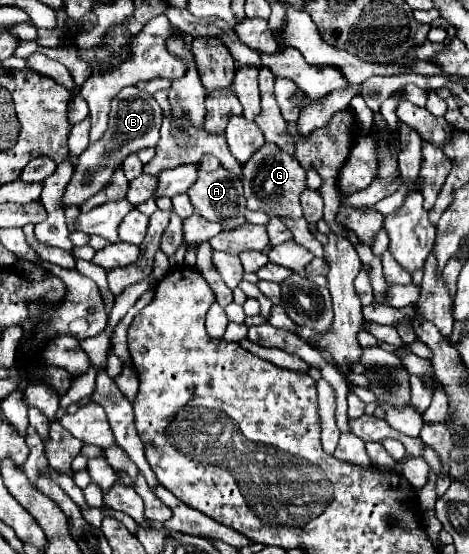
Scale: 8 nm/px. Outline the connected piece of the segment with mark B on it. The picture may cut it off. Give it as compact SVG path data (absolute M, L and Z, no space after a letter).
M125 87L121 89L115 99L111 101L111 113L109 113L109 127L105 135L97 143L89 143L89 147L79 155L79 161L73 169L73 177L65 187L65 195L61 201L61 207L81 205L89 197L97 195L107 183L111 183L111 177L115 169L125 161L127 155L137 153L145 147L155 147L159 141L159 127L163 121L163 111L153 99L153 95L137 89L137 87Z

